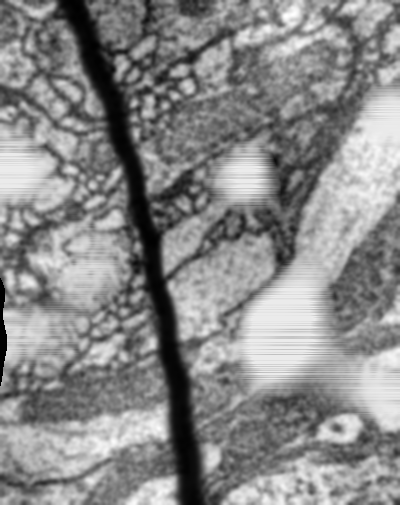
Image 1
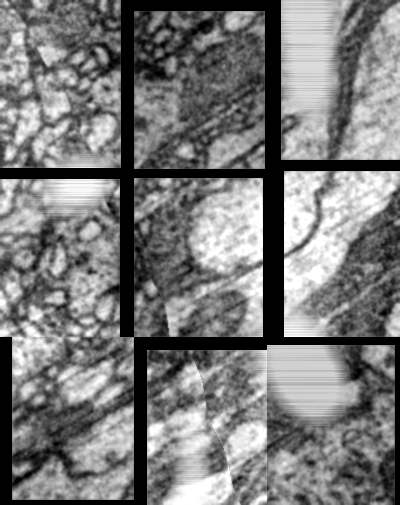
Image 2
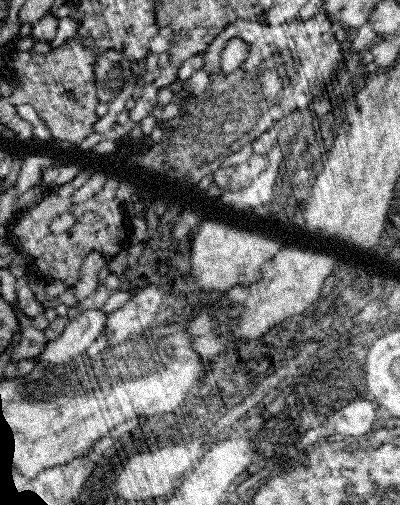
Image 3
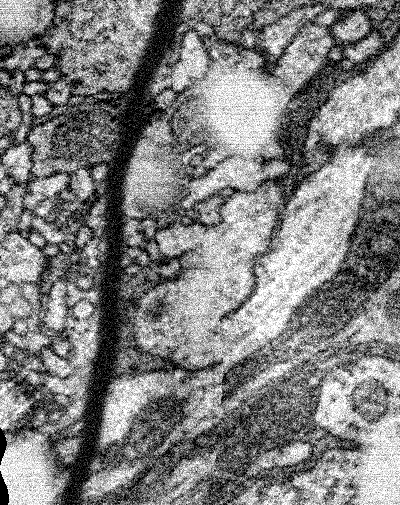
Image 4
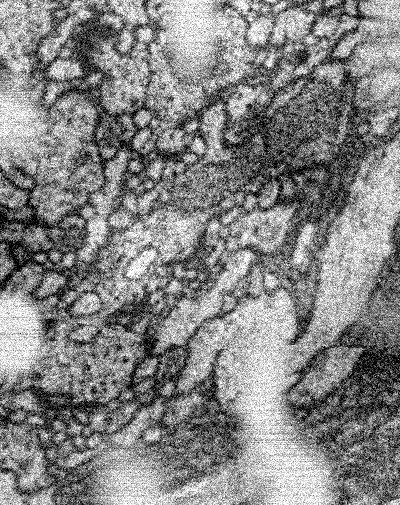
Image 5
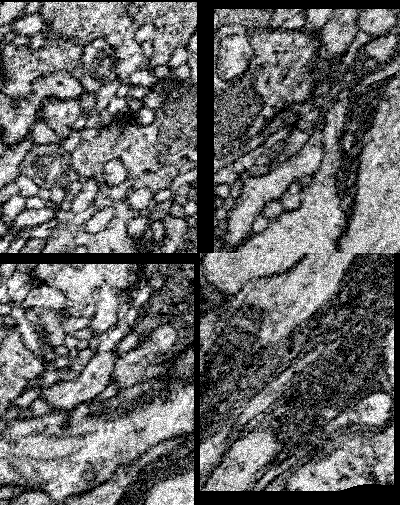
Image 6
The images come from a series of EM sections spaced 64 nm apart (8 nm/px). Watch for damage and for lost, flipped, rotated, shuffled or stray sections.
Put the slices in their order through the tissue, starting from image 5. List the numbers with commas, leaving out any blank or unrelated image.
5, 1, 3, 6, 2, 4

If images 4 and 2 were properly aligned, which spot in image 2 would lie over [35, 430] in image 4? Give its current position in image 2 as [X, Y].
[77, 366]

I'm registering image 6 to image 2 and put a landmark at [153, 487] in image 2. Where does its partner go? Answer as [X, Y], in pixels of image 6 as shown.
[137, 484]

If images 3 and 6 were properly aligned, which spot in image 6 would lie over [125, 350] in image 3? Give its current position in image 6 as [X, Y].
[145, 381]

